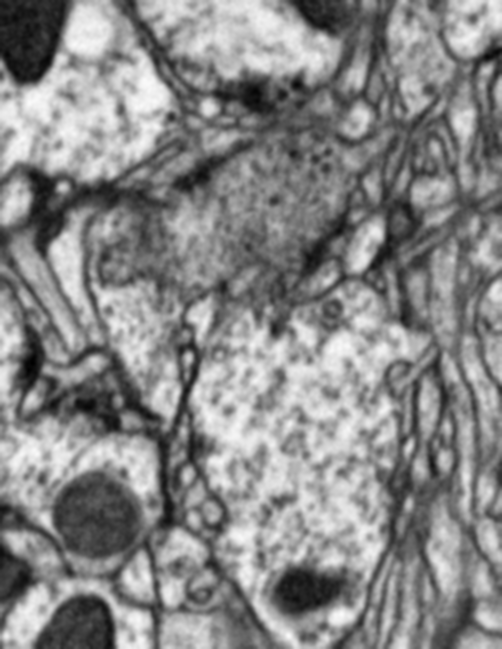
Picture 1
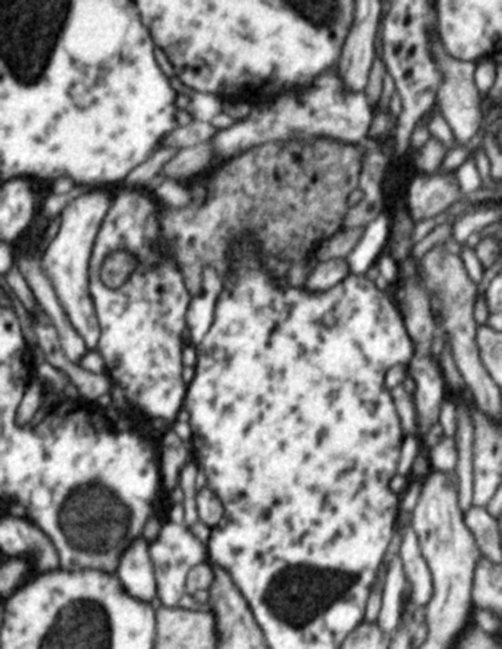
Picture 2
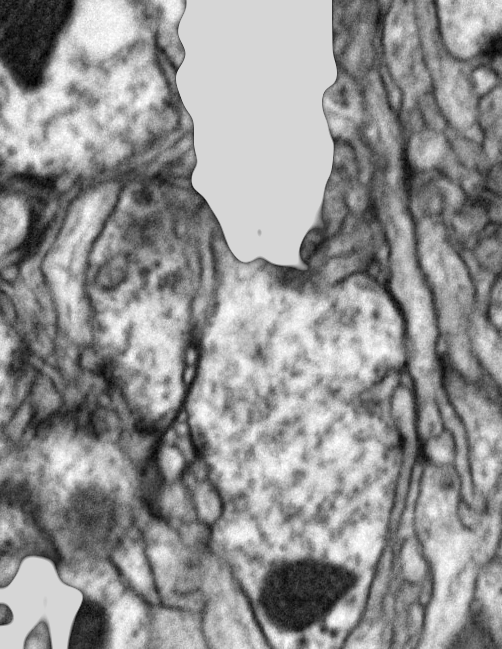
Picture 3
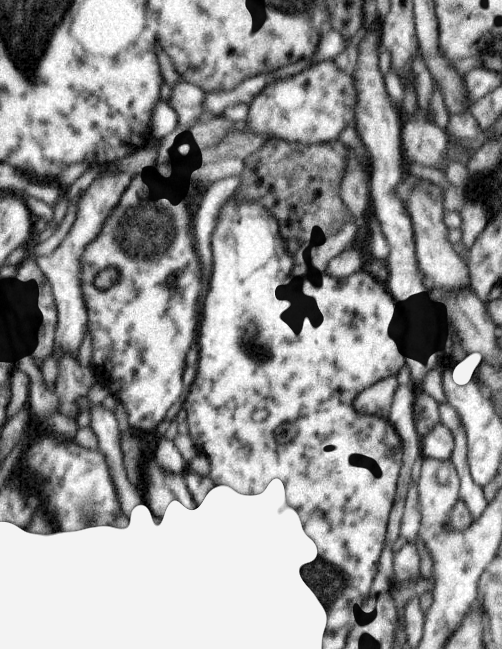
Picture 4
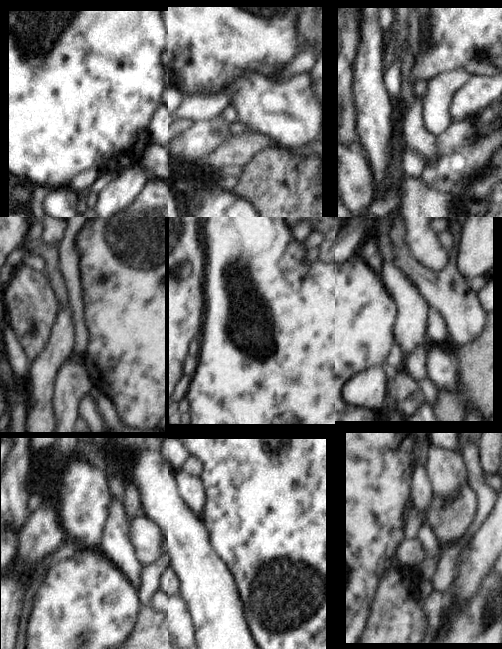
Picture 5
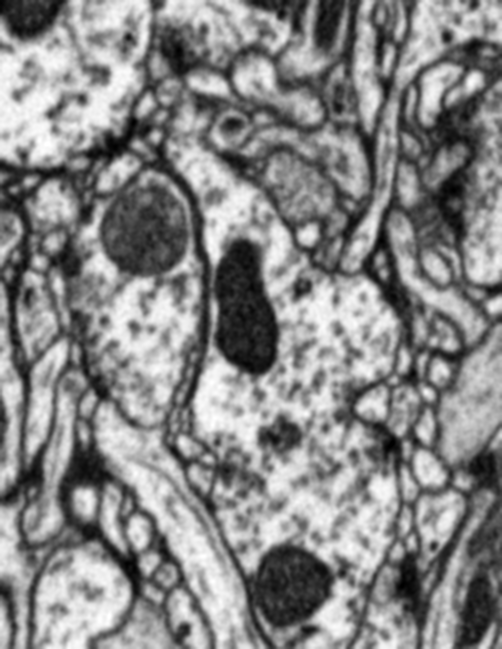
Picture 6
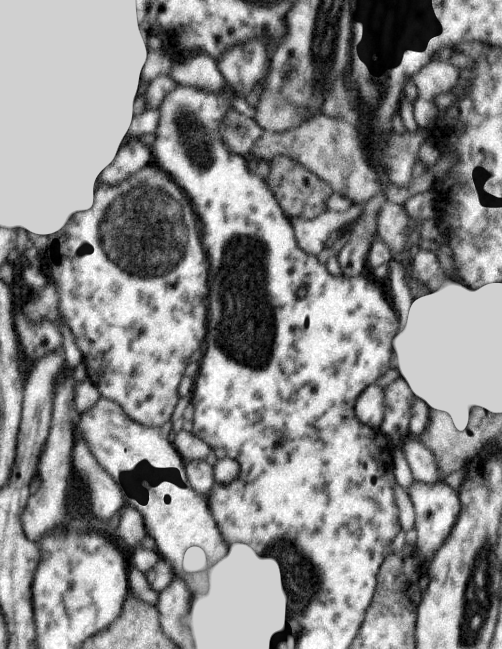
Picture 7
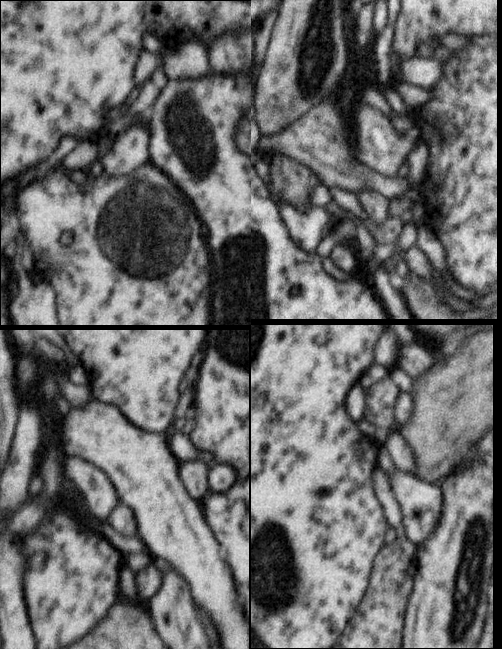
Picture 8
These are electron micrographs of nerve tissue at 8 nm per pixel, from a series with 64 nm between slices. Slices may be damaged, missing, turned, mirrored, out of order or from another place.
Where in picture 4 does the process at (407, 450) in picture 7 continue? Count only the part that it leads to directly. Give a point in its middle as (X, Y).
(459, 557)

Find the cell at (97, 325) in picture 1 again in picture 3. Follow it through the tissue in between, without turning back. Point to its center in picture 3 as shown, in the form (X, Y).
(65, 268)

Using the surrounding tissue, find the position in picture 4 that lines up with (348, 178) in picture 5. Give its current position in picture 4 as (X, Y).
(345, 170)

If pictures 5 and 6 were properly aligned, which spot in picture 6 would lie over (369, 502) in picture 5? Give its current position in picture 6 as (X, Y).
(358, 509)

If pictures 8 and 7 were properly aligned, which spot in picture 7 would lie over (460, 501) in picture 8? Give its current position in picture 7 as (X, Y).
(469, 502)

